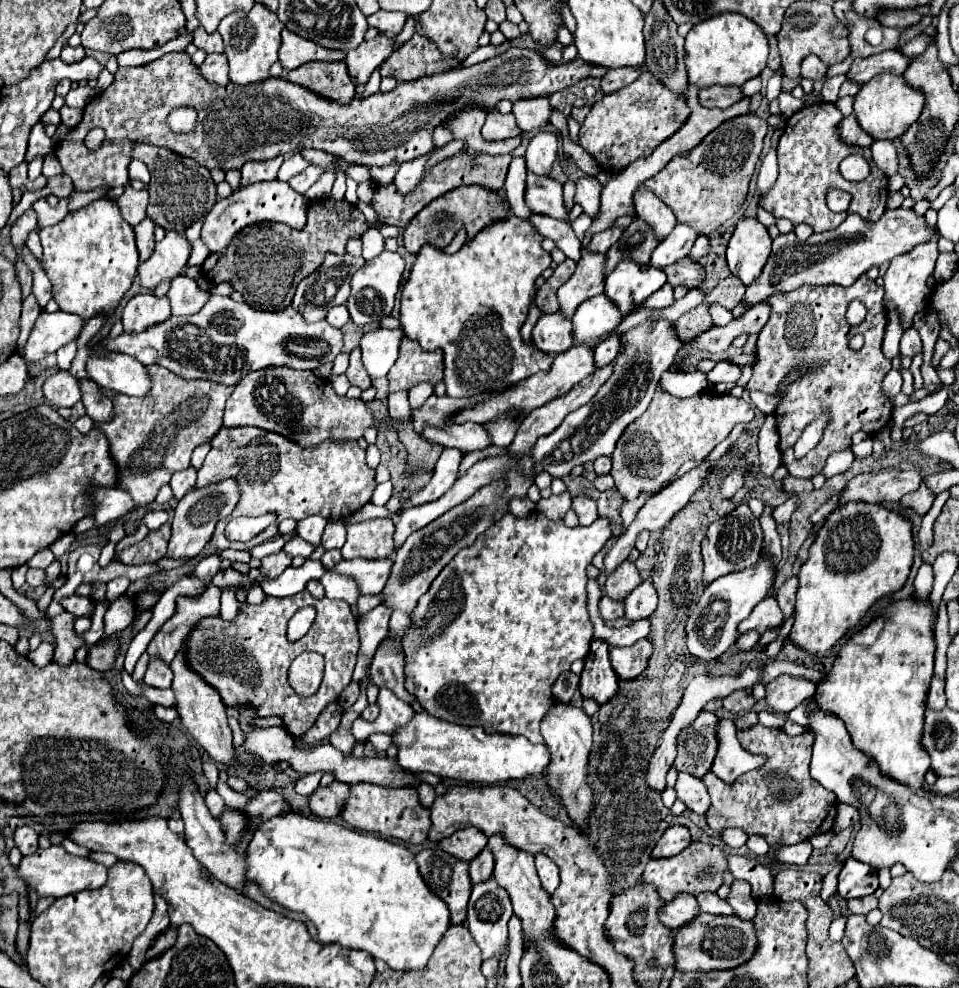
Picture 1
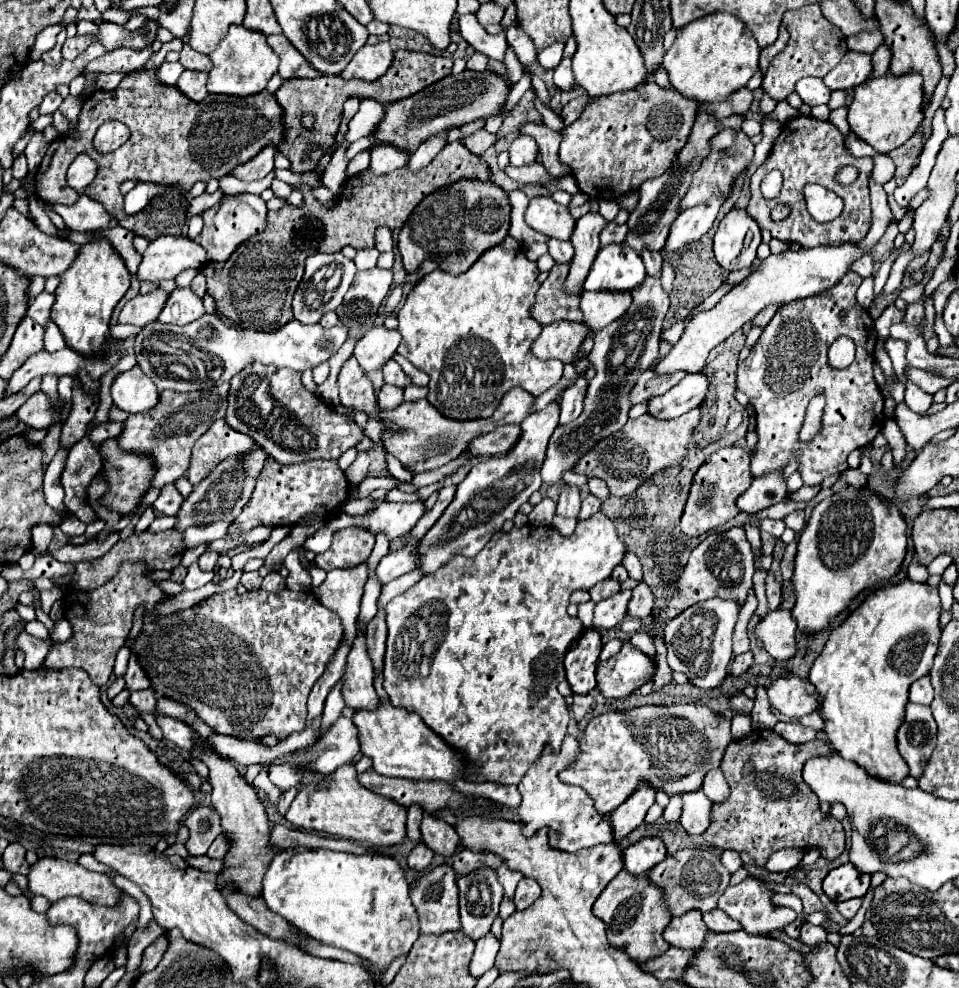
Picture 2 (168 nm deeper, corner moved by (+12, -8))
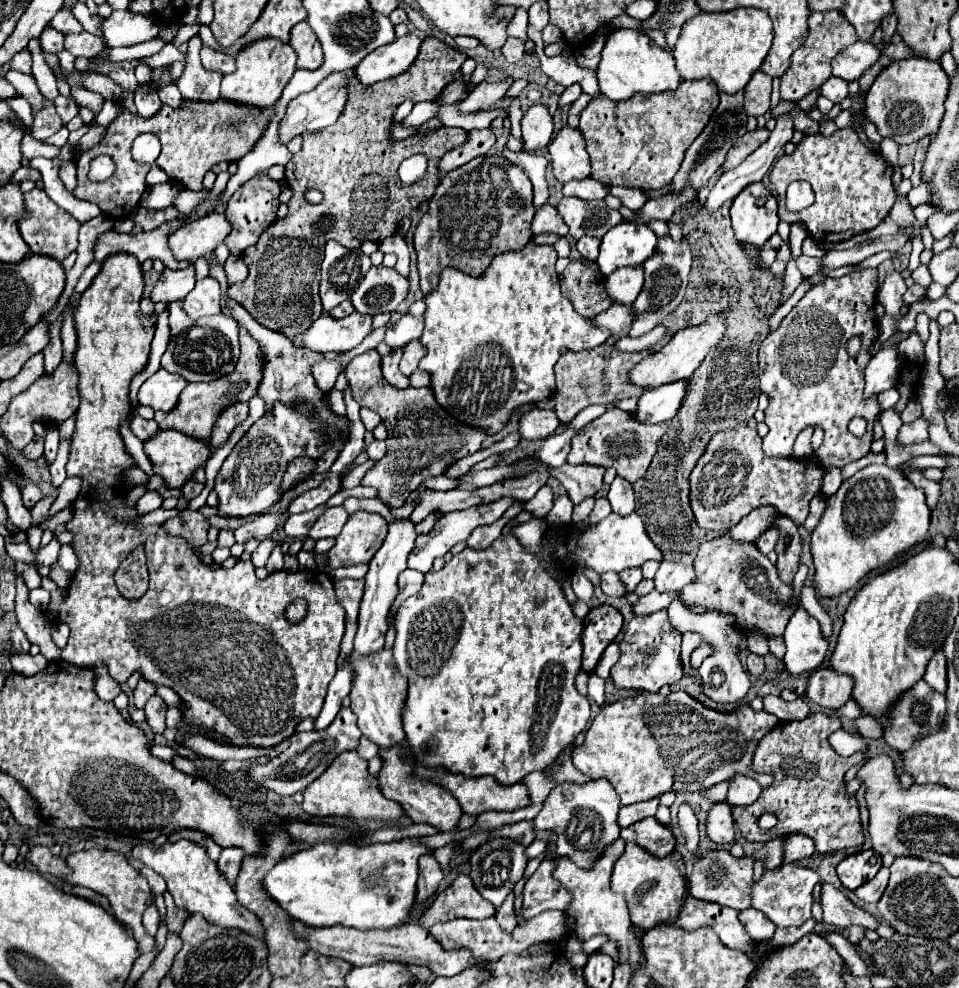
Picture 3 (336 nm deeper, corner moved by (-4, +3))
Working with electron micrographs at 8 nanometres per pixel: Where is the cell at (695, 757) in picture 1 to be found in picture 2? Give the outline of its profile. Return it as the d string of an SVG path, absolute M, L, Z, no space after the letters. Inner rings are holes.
M694 702L606 712L590 720L582 732L578 756L558 778L564 784L580 786L590 792L596 810L606 816L634 794L640 780L646 780L648 786L668 796L700 790L704 776L720 768L730 742L730 720Z

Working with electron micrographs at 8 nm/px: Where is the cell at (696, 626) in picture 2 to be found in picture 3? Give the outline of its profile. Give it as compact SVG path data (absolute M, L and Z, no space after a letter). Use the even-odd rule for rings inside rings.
M674 601L668 607L668 615L672 625L676 625L676 629L680 629L682 633L692 631L698 633L702 637L704 645L712 645L714 653L710 657L706 657L698 669L700 679L702 679L702 687L704 693L708 697L712 697L714 701L720 703L736 703L740 701L748 689L750 689L750 679L740 663L740 645L746 641L746 633L740 633L740 629L736 629L736 623L732 621L730 613L720 613L720 611L706 611L702 615L690 611L688 607L684 607L682 603Z

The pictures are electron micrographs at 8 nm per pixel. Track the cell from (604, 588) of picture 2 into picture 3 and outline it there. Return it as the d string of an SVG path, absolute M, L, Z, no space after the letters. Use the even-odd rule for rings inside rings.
M602 573L600 587L606 595L614 595L614 597L624 597L624 593L626 593L626 585L622 583L618 573Z

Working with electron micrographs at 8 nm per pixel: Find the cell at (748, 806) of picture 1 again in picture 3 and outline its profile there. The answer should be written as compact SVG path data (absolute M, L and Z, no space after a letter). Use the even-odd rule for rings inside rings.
M810 713L802 721L778 723L772 733L766 733L766 737L760 739L752 757L752 769L756 773L774 775L774 783L764 787L752 805L732 807L734 823L746 841L764 843L776 837L800 833L812 837L820 853L860 847L864 843L858 803L852 797L846 797L846 785L842 783L844 773L862 761L864 753L854 753L852 757L838 755L828 743L830 733L836 729L840 729L838 717ZM762 813L774 813L778 819L778 823L768 831L758 827L758 817Z

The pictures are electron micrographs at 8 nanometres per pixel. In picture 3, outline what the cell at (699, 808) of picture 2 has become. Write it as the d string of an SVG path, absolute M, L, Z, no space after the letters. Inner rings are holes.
M722 801L716 803L706 817L706 833L714 843L732 843L734 827L732 827L732 807Z

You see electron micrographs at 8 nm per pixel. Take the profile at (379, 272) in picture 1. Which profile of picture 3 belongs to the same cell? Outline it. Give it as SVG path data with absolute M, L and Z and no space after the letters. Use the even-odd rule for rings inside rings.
M378 265L370 267L360 285L354 289L350 301L356 311L376 315L392 313L408 293L408 279L396 269Z

